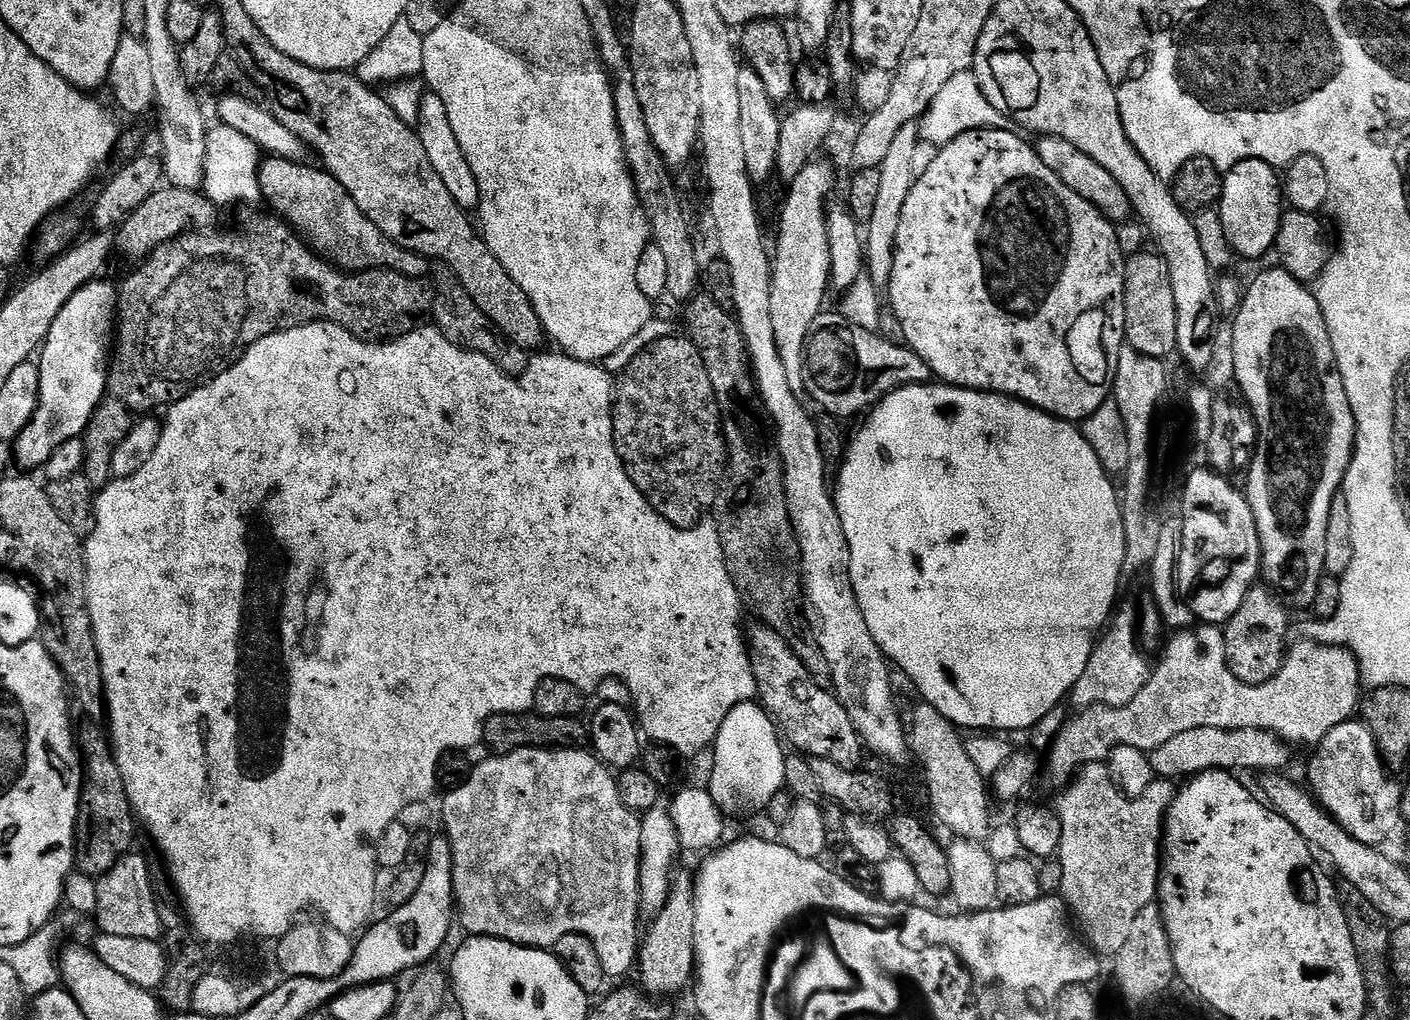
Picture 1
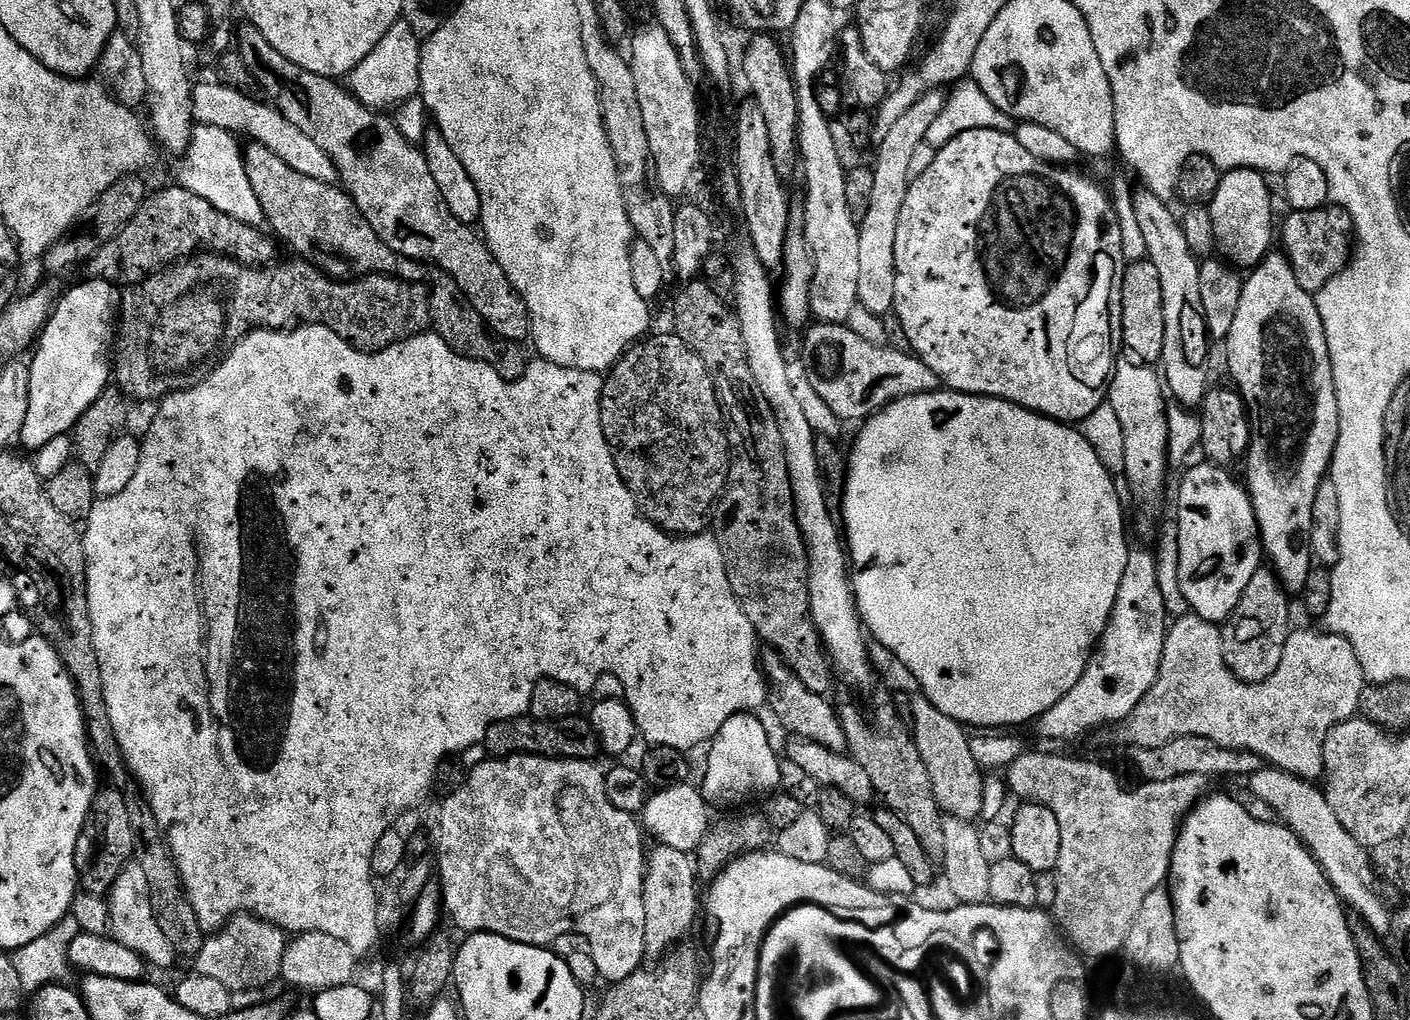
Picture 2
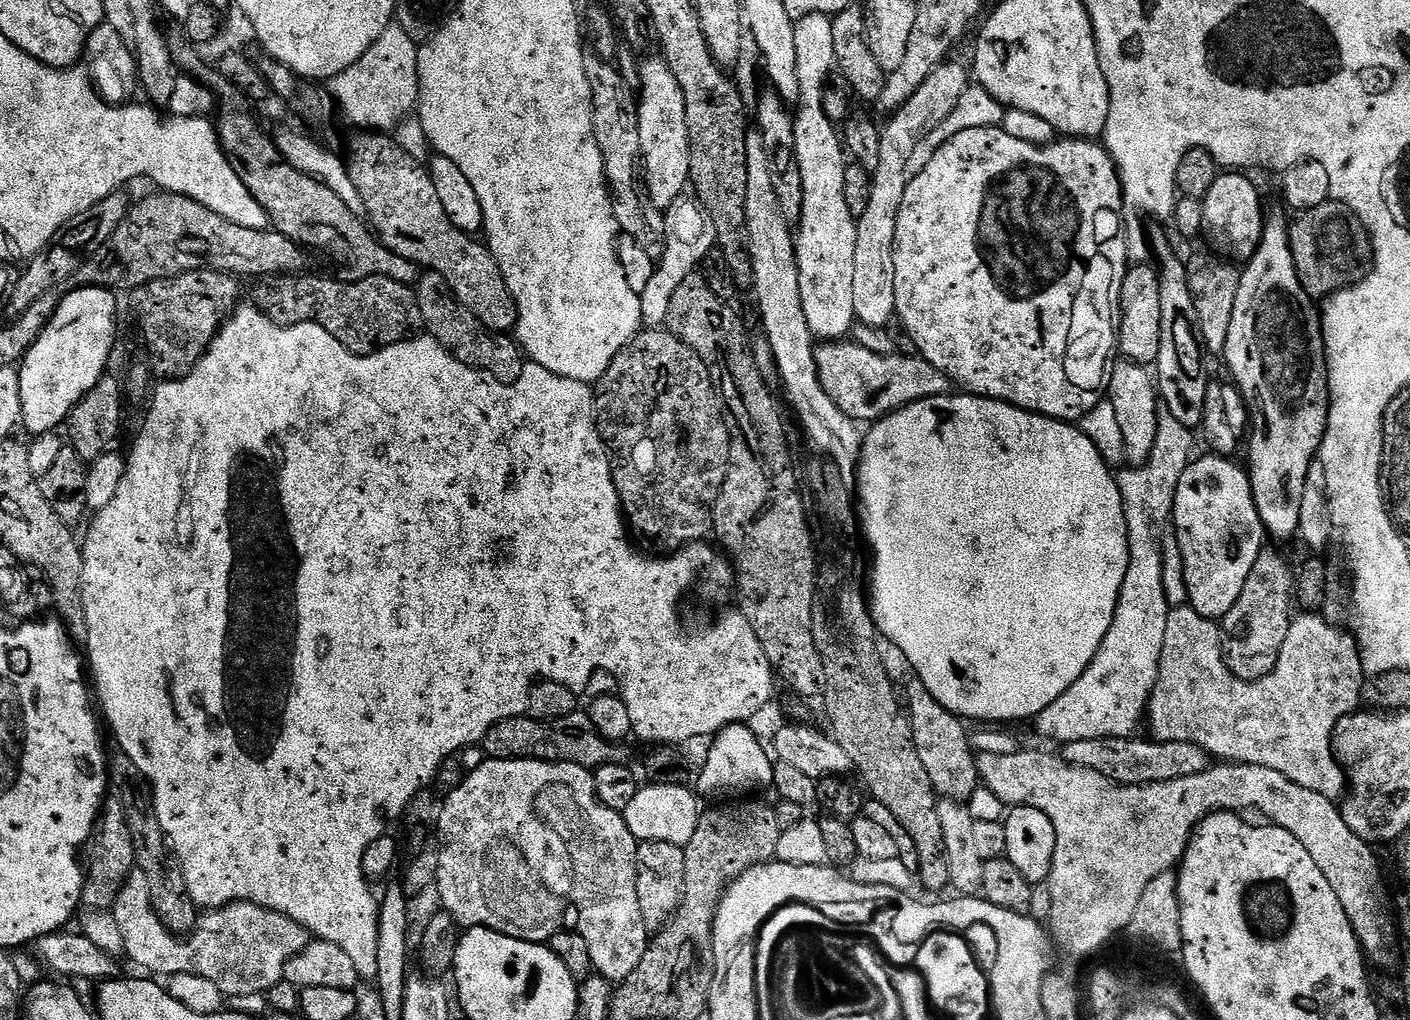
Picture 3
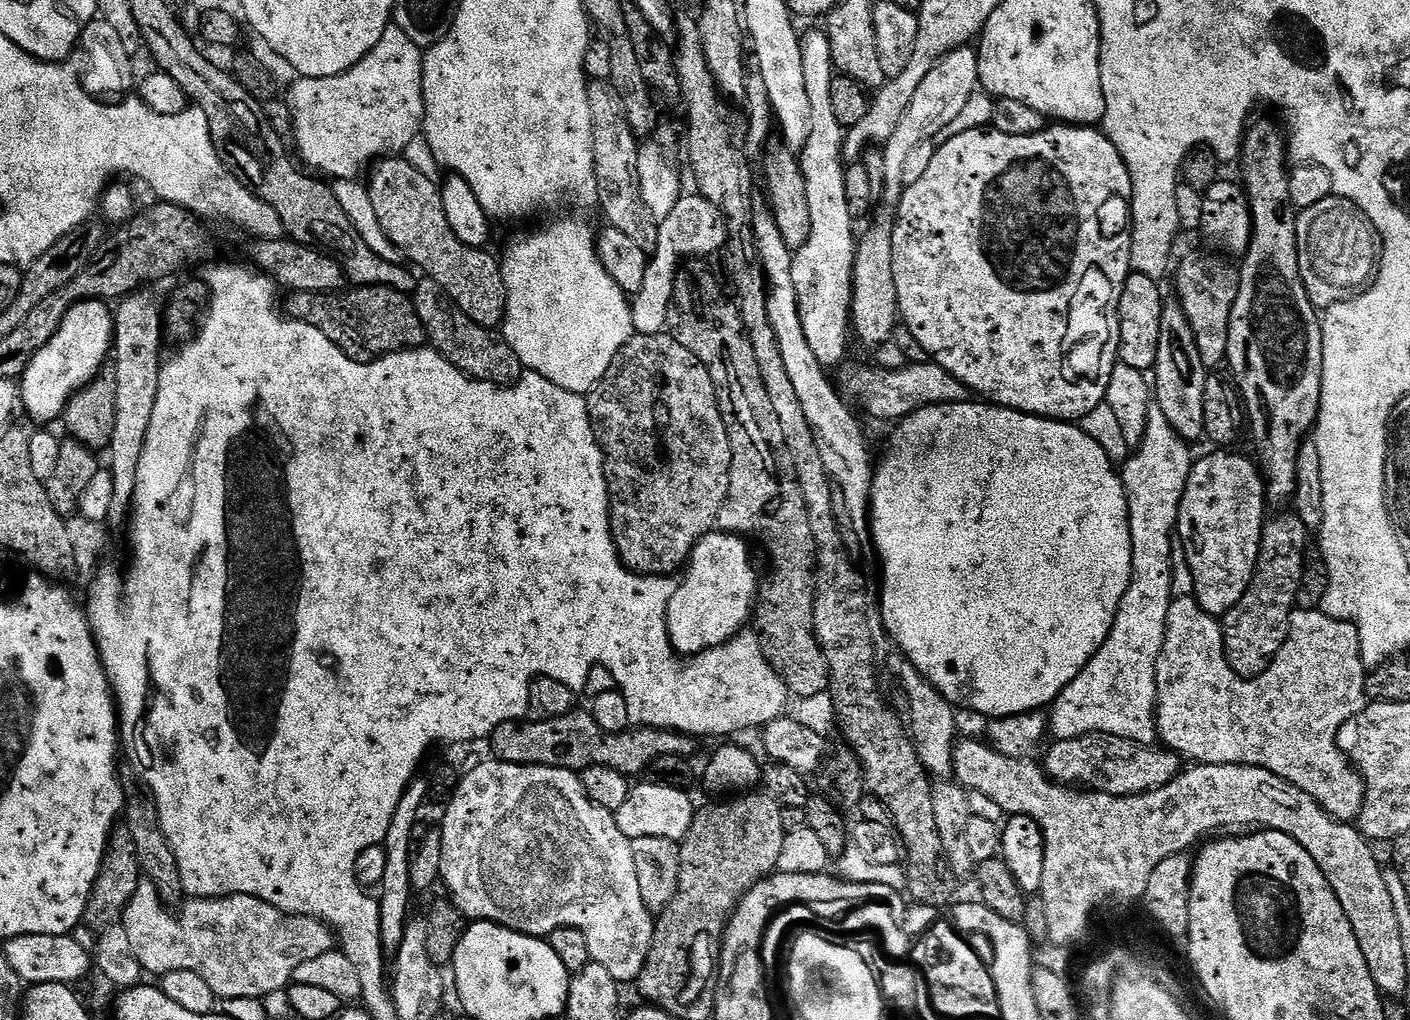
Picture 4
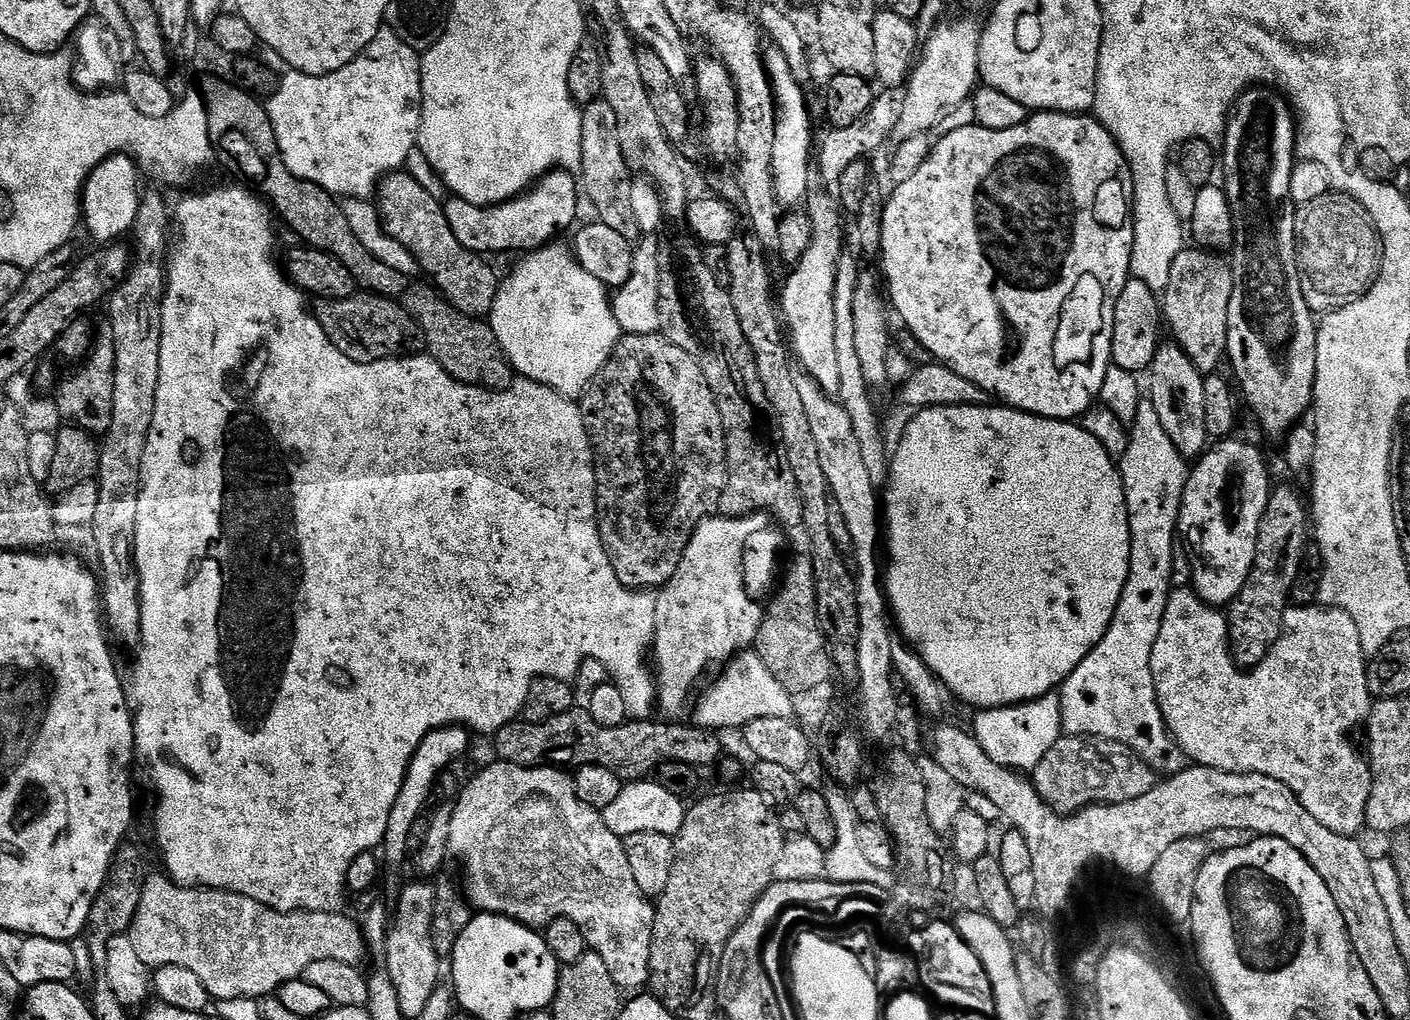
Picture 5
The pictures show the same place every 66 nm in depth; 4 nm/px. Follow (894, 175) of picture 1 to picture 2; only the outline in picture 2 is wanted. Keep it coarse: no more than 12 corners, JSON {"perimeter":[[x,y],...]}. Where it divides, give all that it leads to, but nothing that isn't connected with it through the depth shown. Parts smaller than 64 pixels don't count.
{"perimeter":[[928,92],[879,141],[859,221],[858,304],[895,309],[894,238],[910,161],[944,109]]}

